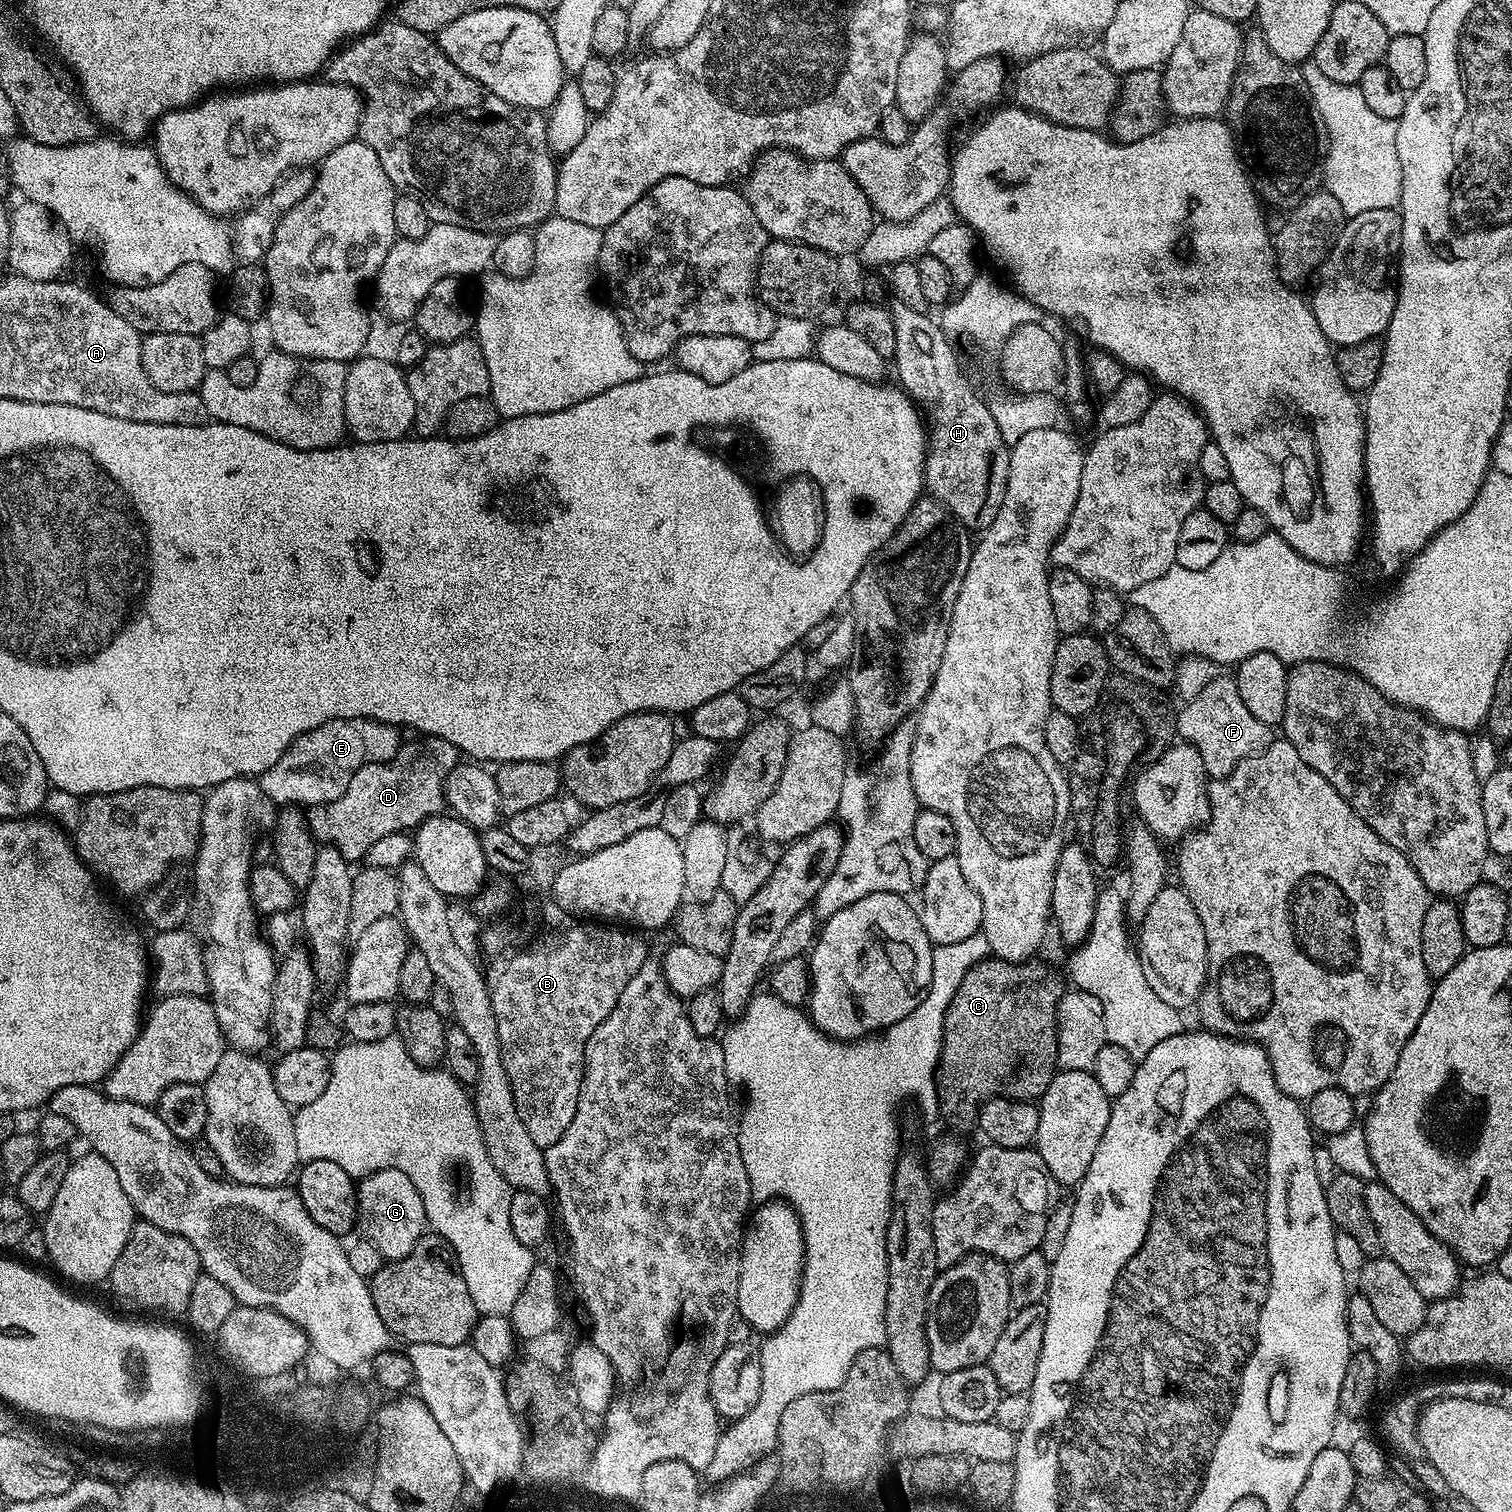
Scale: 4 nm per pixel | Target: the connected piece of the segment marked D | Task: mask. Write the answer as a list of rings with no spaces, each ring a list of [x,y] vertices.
[[[437,736],[412,739],[416,740],[401,743],[388,761],[358,769],[336,801],[307,809],[308,829],[321,845],[336,848],[350,862],[360,862],[374,842],[395,832],[414,830],[423,820],[445,811],[447,776],[461,763],[461,753]]]

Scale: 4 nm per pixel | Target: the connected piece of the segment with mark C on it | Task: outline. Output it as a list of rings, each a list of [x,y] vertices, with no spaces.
[[[989,958],[987,960],[979,960],[973,968],[966,970],[966,978],[962,978],[962,983],[958,985],[958,990],[954,994],[954,998],[950,1002],[950,1006],[944,1015],[944,1033],[942,1034],[942,1048],[940,1050],[940,1062],[936,1066],[936,1093],[940,1099],[939,1115],[944,1116],[944,1120],[956,1132],[968,1132],[977,1127],[976,1115],[980,1113],[980,1106],[987,1100],[992,1100],[995,1096],[1001,1096],[1007,1100],[1017,1102],[1036,1102],[1046,1090],[1046,1086],[1050,1086],[1053,1076],[1056,1075],[1058,1069],[1056,1067],[1056,1051],[1058,1050],[1058,1042],[1056,1041],[1056,1011],[1058,1010],[1058,1002],[1063,998],[1066,991],[1064,985],[1065,977],[1055,972],[1048,964],[1039,964],[1039,959],[1033,958],[1024,960],[1020,964],[1018,962],[1006,962],[1005,960],[997,960]]]

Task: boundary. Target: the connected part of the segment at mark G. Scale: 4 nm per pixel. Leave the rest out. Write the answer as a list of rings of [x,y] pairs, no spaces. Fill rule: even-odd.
[[[383,1168],[369,1172],[356,1184],[356,1224],[359,1235],[374,1242],[385,1261],[406,1258],[428,1228],[426,1206],[422,1194],[418,1194],[418,1186],[402,1170]]]

